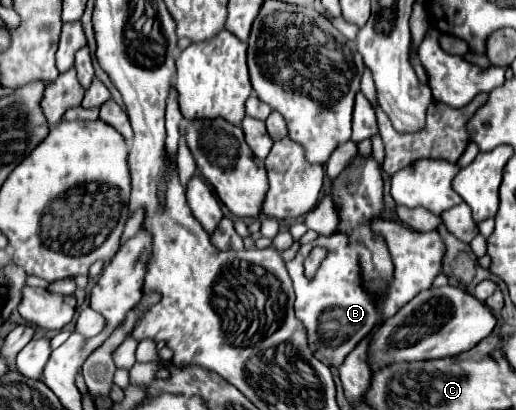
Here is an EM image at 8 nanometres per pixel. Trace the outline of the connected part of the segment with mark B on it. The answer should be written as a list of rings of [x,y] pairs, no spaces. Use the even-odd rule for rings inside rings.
[[[374,217],[370,223],[370,229],[376,235],[382,235],[394,263],[394,277],[386,287],[388,289],[386,293],[374,295],[368,289],[364,289],[364,283],[360,279],[358,255],[352,251],[346,233],[332,233],[328,237],[318,237],[314,243],[302,245],[296,257],[290,263],[286,263],[286,269],[290,273],[290,279],[296,291],[296,303],[294,303],[296,317],[306,327],[308,345],[312,353],[328,367],[340,367],[346,355],[364,337],[368,337],[378,323],[392,317],[418,291],[430,289],[434,277],[442,271],[442,257],[446,253],[446,245],[436,229],[420,233],[410,229],[404,223],[390,221],[384,217]],[[314,247],[324,247],[328,253],[326,253],[326,259],[320,263],[318,271],[314,273],[314,277],[306,279],[304,257],[308,257],[308,253]]]

